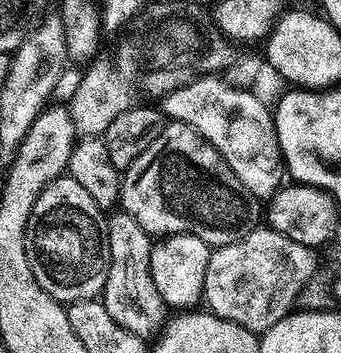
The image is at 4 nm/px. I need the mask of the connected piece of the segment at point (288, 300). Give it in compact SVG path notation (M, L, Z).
M255 228L238 242L220 245L210 253L203 299L208 313L254 332L270 330L286 318L319 267L318 255L310 247L272 228L264 229Z

